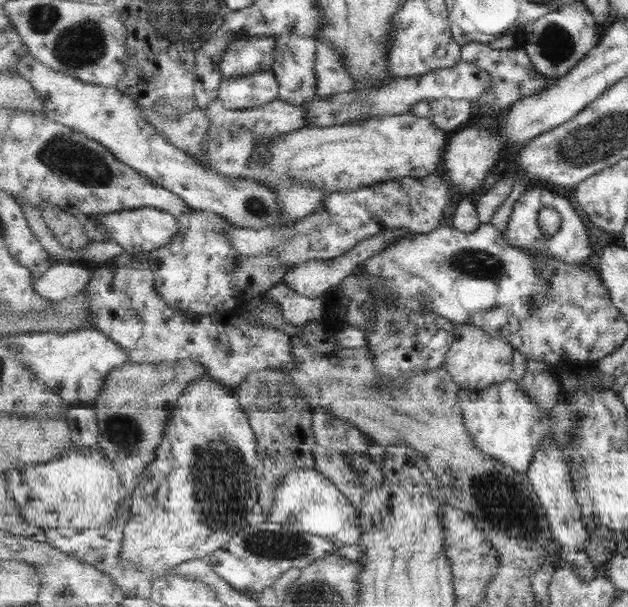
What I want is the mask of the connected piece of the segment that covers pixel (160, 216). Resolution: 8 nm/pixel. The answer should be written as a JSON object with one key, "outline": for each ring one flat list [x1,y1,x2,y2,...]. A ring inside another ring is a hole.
{"outline":[[155,208,115,211,113,214,97,215,94,218,97,218,97,223,105,225,105,229,108,229,108,232,110,232,112,240,119,243,126,252,132,252,133,250,157,250,165,246,170,240,174,240,174,236,177,236,179,231,183,231,180,230,181,225,179,225,177,217]]}

